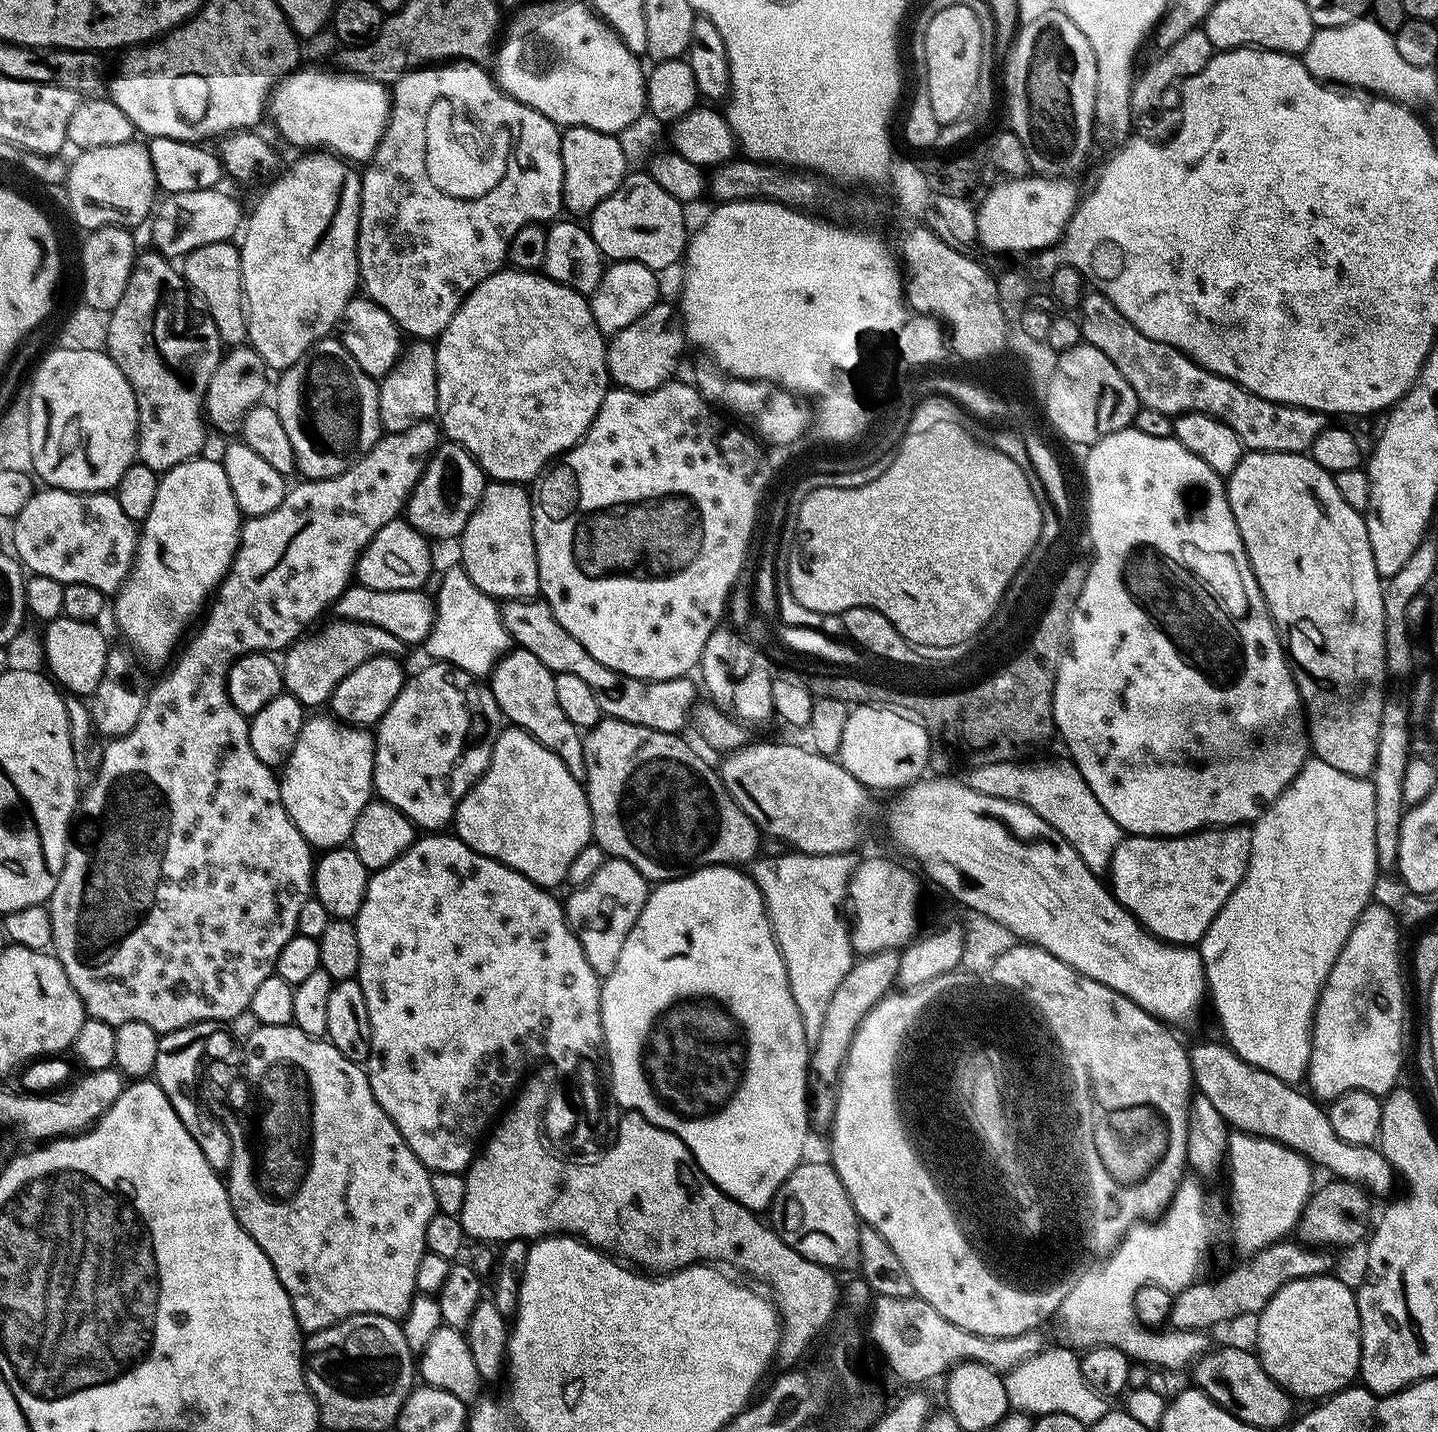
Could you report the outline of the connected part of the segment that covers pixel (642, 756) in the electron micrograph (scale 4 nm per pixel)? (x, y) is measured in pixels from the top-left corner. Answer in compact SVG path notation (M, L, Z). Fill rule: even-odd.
M601 718L584 736L584 780L592 811L592 840L609 857L630 862L649 882L677 880L698 868L748 866L761 855L760 829L730 798L719 771L713 765L711 768L684 738L611 718Z

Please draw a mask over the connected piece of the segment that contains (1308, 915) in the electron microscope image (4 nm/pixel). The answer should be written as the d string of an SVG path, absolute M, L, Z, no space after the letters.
M1315 758L1305 760L1294 782L1290 782L1290 786L1282 790L1280 797L1254 821L1252 849L1246 874L1242 882L1238 882L1234 894L1226 898L1222 910L1218 910L1214 922L1210 922L1206 934L1198 945L1204 963L1206 992L1210 997L1210 1004L1212 1000L1212 1008L1216 1011L1217 1018L1220 1019L1220 1028L1225 1036L1223 1039L1246 1063L1267 1072L1275 1072L1278 1078L1289 1082L1300 1082L1305 1079L1312 1049L1312 1018L1316 1015L1316 1004L1320 1000L1326 978L1342 946L1346 946L1346 938L1350 938L1352 927L1360 921L1362 910L1373 903L1372 891L1377 879L1378 869L1374 850L1374 786L1371 779L1333 772L1330 765Z

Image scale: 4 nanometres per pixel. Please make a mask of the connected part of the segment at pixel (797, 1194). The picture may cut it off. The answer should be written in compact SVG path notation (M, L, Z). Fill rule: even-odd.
M802 1162L786 1178L786 1182L776 1192L776 1198L770 1205L772 1212L771 1223L776 1233L802 1258L810 1258L810 1262L818 1262L824 1268L841 1270L840 1268L855 1269L860 1262L860 1251L858 1250L858 1234L862 1227L862 1221L856 1215L856 1207L852 1204L850 1194L846 1186L842 1186L842 1178L838 1178L836 1169L831 1163L808 1164Z

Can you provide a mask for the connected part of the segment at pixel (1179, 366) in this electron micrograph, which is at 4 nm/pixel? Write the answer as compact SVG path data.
M1092 290L1085 295L1078 309L1078 319L1083 339L1087 343L1093 344L1098 350L1102 350L1102 354L1106 354L1106 358L1110 358L1110 362L1114 362L1114 366L1118 366L1118 374L1122 374L1122 378L1126 378L1126 382L1130 382L1130 390L1134 390L1137 401L1143 407L1150 410L1162 410L1162 414L1173 418L1185 416L1187 412L1201 412L1212 416L1215 420L1220 420L1226 426L1230 426L1230 430L1234 430L1234 434L1238 434L1245 449L1253 452L1307 453L1312 447L1314 438L1318 438L1318 434L1322 434L1322 430L1326 427L1326 417L1323 412L1311 412L1298 406L1270 402L1266 398L1246 390L1241 384L1236 384L1230 378L1206 370L1201 364L1197 364L1191 356L1180 352L1174 346L1146 338L1146 334L1142 334L1142 330L1134 327L1121 314L1118 306L1114 306L1114 302L1110 302L1110 298L1106 298L1101 292Z

